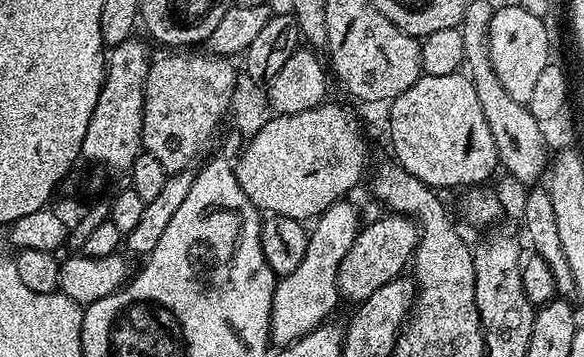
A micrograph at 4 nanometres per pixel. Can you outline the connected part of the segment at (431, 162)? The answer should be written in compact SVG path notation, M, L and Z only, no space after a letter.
M463 72L454 75L434 75L433 77L420 76L409 89L402 91L402 95L398 95L391 103L392 109L388 113L388 133L392 136L392 149L396 152L395 160L401 169L405 169L410 175L414 175L422 184L429 187L435 187L437 190L452 189L455 185L459 187L480 187L485 184L484 181L491 175L495 169L498 169L498 160L494 143L494 136L490 133L490 127L487 126L486 117L483 114L482 106L478 101L477 92L472 86L472 82Z

